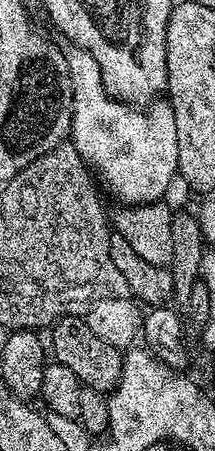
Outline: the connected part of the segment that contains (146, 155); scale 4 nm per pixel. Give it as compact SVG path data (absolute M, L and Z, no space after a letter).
M71 48L66 51L66 56L71 77L69 141L75 145L105 190L107 185L108 192L120 198L120 203L143 206L146 202L160 201L163 193L170 188L171 181L176 181L179 169L177 120L170 101L156 101L146 114L143 111L146 109L120 102L108 94L103 87L103 74L97 68L97 60L93 60L87 50Z

